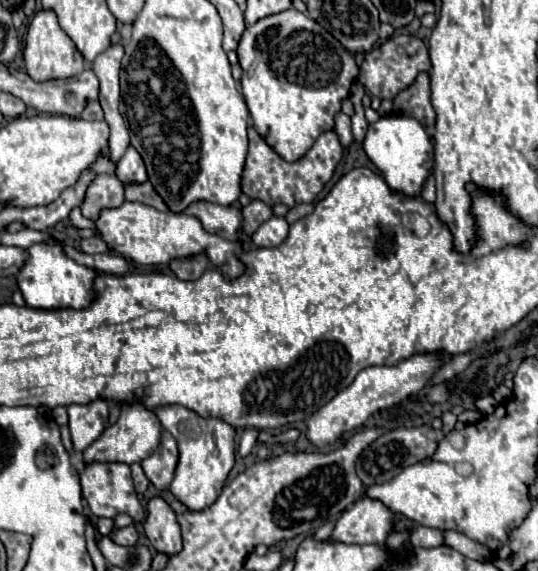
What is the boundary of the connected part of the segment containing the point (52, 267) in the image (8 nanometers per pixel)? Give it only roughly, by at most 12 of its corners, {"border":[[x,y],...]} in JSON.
{"border":[[64,244],[28,248],[18,288],[30,308],[88,308],[92,268]]}

